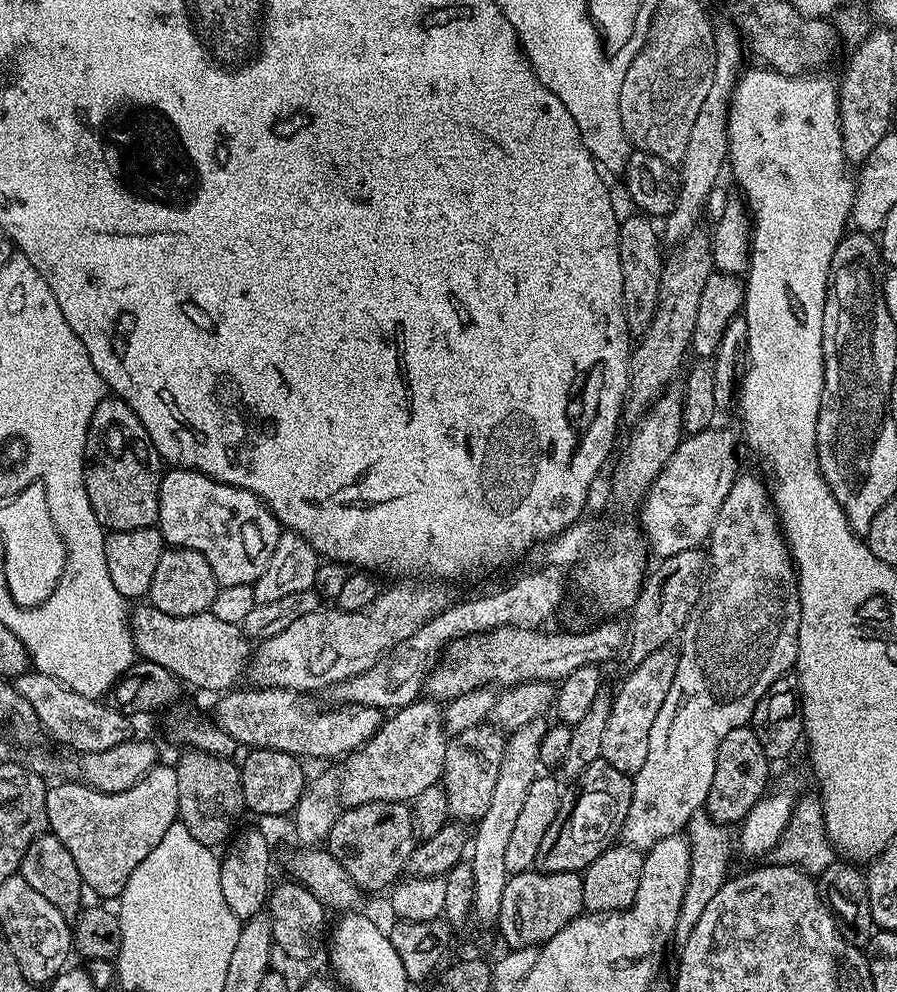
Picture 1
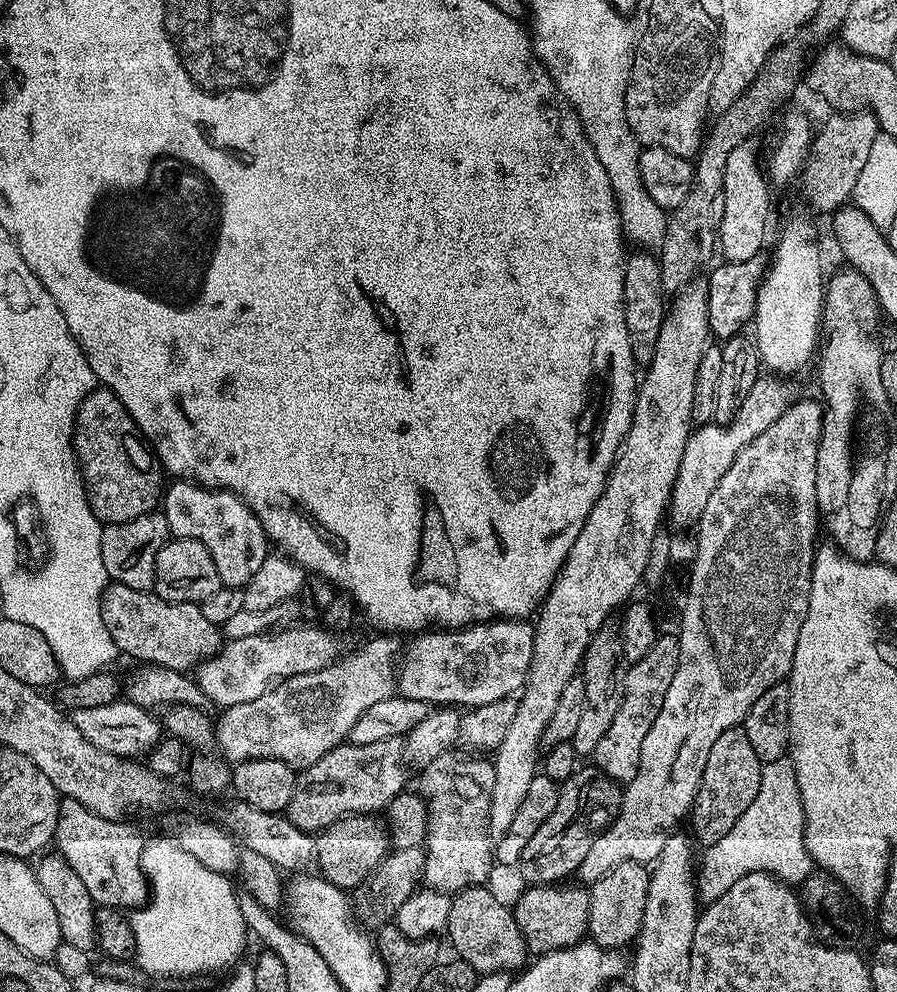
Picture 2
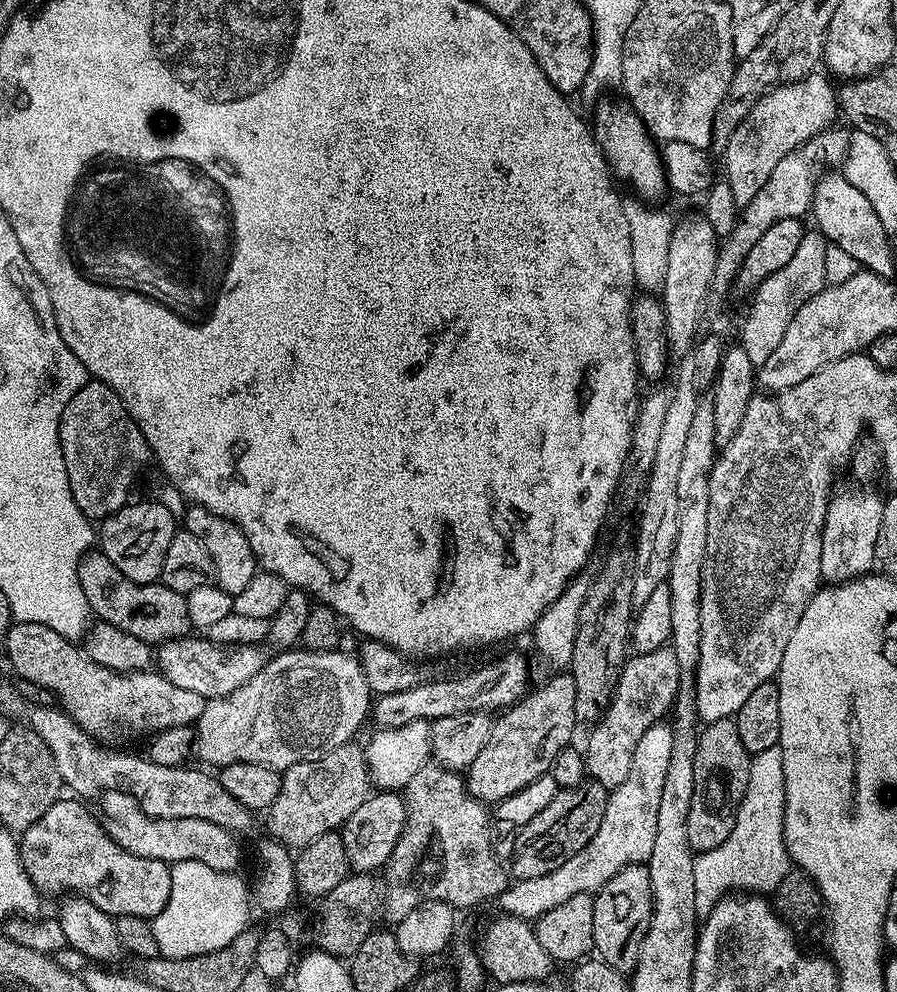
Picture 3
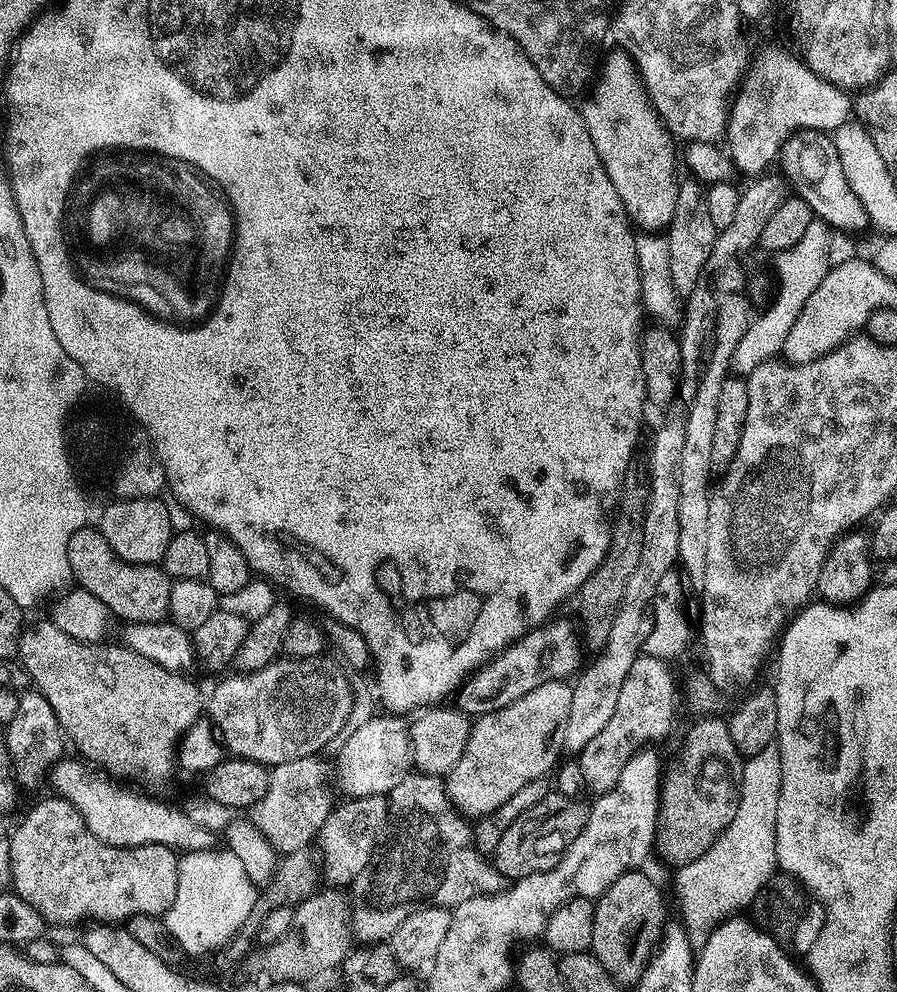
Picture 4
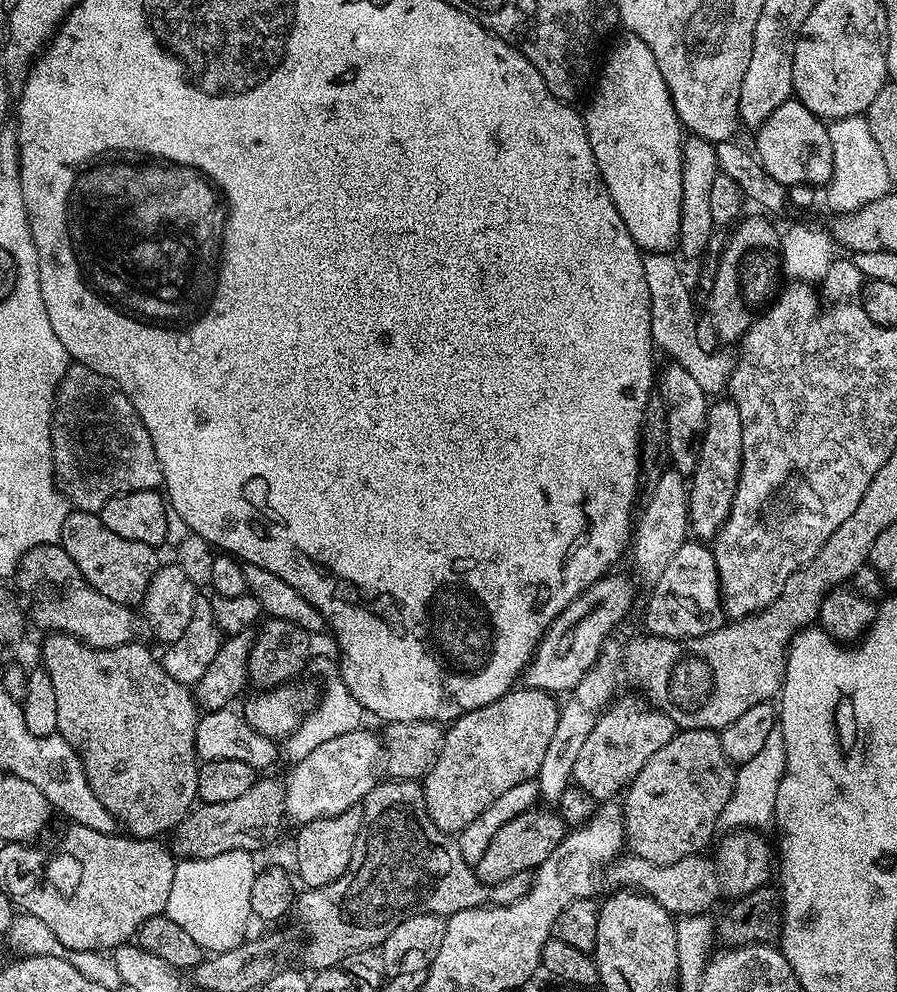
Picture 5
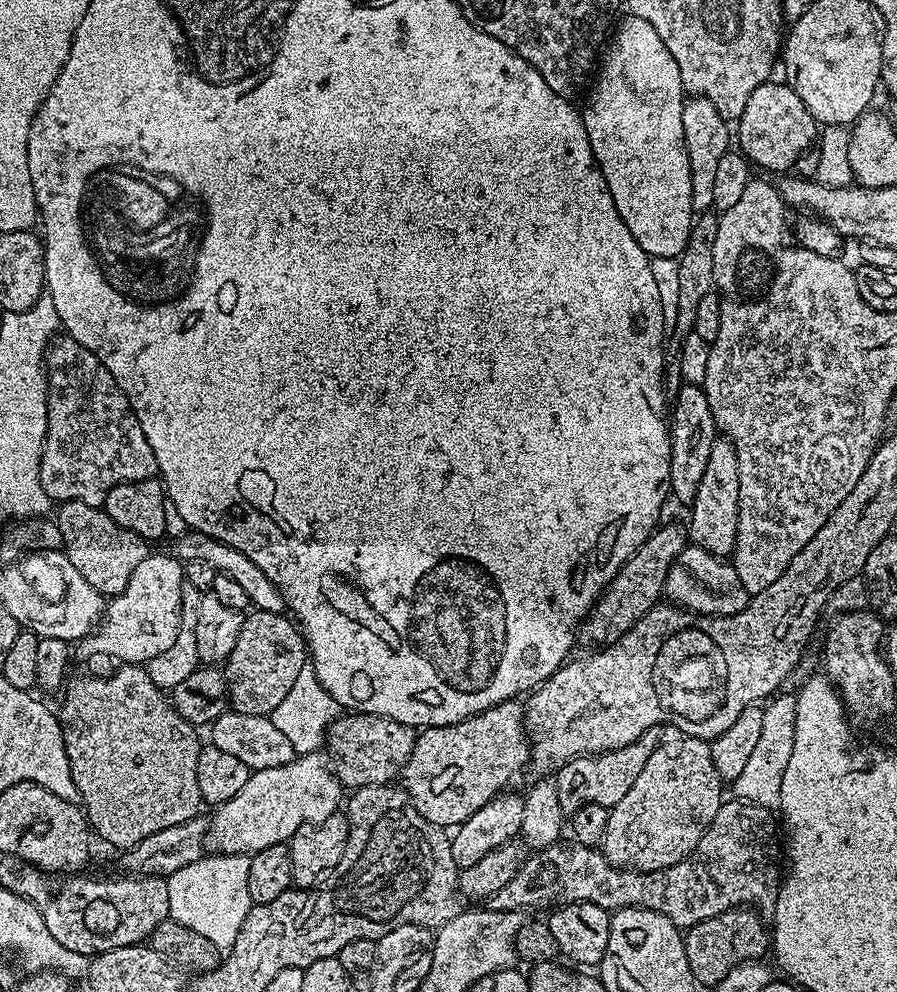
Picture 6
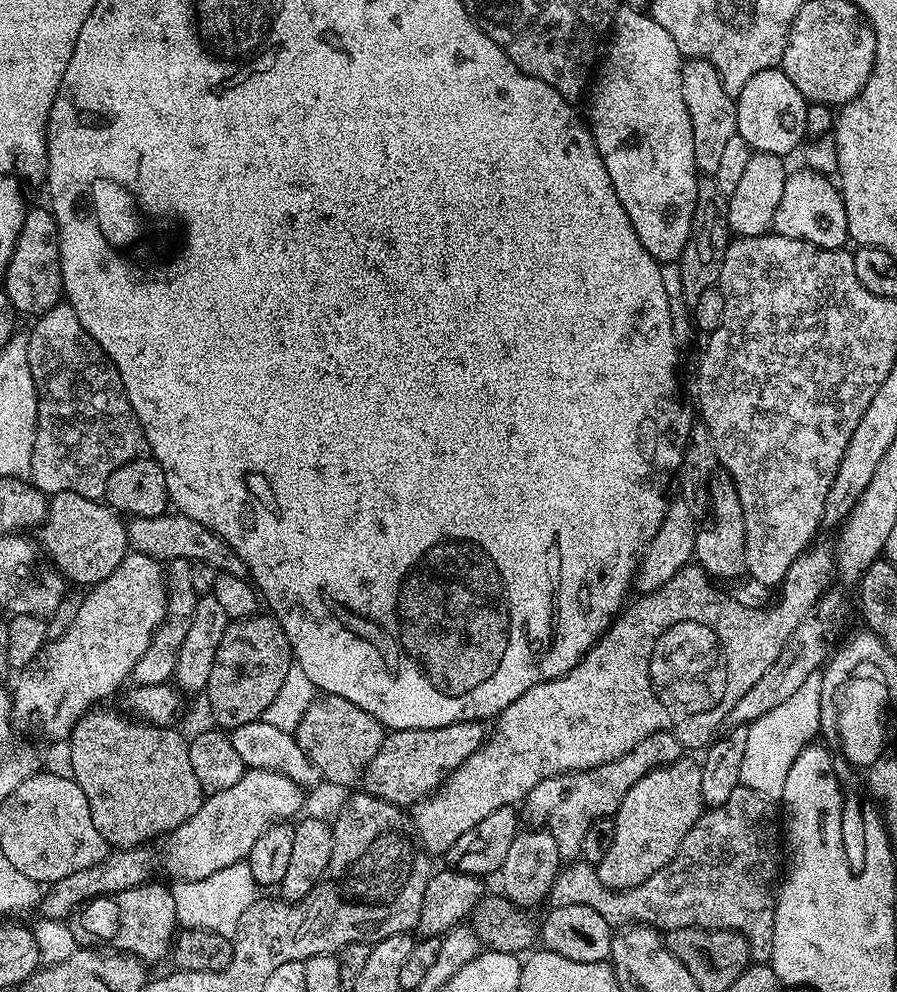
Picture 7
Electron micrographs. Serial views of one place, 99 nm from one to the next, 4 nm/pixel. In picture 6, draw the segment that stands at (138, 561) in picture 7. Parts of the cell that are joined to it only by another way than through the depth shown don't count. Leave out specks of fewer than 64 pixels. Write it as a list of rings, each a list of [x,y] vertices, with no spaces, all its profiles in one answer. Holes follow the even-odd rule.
[[[153,551],[134,570],[130,582],[126,582],[126,590],[121,596],[111,597],[107,601],[104,615],[94,631],[85,636],[82,647],[96,656],[105,656],[108,660],[116,660],[117,665],[138,664],[147,665],[150,658],[158,658],[158,654],[170,650],[180,633],[180,611],[185,598],[186,581],[184,578],[184,564],[171,554]]]

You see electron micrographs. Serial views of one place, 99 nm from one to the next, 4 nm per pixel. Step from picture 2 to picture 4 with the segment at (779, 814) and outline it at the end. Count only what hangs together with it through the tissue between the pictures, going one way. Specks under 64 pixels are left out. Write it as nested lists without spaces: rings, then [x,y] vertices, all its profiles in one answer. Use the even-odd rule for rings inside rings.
[[[775,743],[766,746],[766,750],[758,750],[758,754],[744,760],[742,782],[740,783],[740,797],[738,811],[734,818],[730,818],[730,826],[722,830],[722,834],[702,854],[702,858],[694,858],[694,862],[681,864],[676,872],[676,900],[680,903],[679,923],[684,925],[686,938],[694,950],[706,946],[706,938],[722,921],[735,917],[744,907],[755,901],[758,890],[762,890],[764,883],[775,876],[778,871],[776,862],[776,823],[778,822],[778,794],[782,790],[782,762],[780,749]]]

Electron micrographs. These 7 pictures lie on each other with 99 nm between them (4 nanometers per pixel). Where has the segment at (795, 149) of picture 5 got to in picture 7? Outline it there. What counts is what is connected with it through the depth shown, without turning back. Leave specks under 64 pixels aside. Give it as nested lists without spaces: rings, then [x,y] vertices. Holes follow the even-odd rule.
[[[777,66],[758,70],[746,86],[734,98],[736,101],[736,118],[738,121],[738,135],[748,143],[748,147],[755,152],[787,157],[787,152],[799,149],[805,143],[804,131],[808,128],[809,101],[786,78],[784,69]]]

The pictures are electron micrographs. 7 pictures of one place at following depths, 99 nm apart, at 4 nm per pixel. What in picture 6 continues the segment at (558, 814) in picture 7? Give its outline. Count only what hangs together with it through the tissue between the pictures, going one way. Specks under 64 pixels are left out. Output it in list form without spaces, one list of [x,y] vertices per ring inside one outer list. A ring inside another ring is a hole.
[[[659,724],[643,732],[638,739],[630,742],[630,746],[622,746],[618,750],[609,752],[576,756],[567,764],[560,765],[554,776],[560,805],[568,814],[577,812],[579,808],[587,804],[613,808],[618,802],[622,802],[626,790],[630,790],[630,786],[634,786],[634,781],[638,779],[638,774],[642,774],[650,754],[654,754],[654,750],[658,750],[658,746],[666,746],[666,742],[678,742],[681,735],[678,726]]]

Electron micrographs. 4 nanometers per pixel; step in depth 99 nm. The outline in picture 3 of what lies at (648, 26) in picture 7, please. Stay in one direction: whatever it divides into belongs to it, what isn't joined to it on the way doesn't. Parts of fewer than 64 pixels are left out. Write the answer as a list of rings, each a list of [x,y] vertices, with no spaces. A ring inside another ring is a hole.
[[[604,104],[596,112],[594,120],[594,135],[608,159],[608,166],[612,169],[613,177],[628,180],[635,195],[645,202],[660,202],[664,192],[669,191],[668,179],[664,173],[664,158],[657,141],[648,133],[648,128],[633,112],[631,107],[611,108]]]

